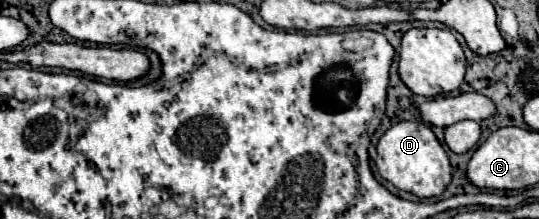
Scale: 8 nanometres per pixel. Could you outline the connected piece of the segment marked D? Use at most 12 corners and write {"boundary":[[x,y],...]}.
{"boundary":[[424,122],[384,132],[382,178],[418,198],[452,180],[446,150]]}

